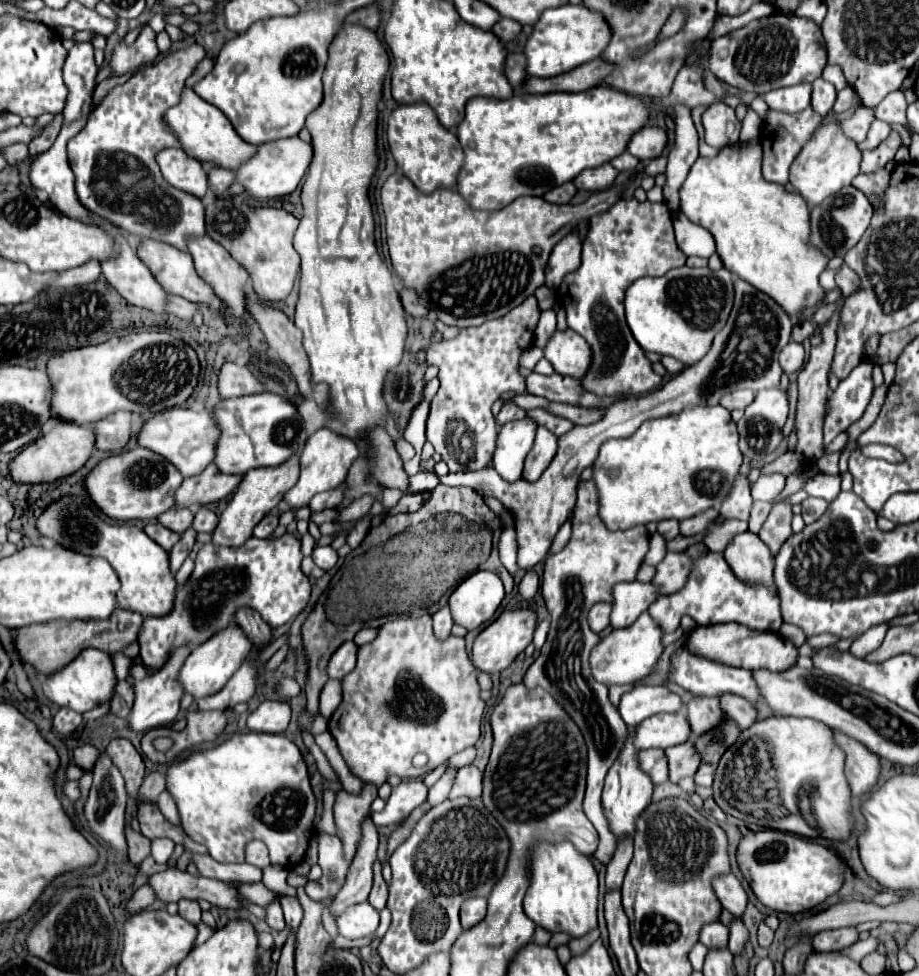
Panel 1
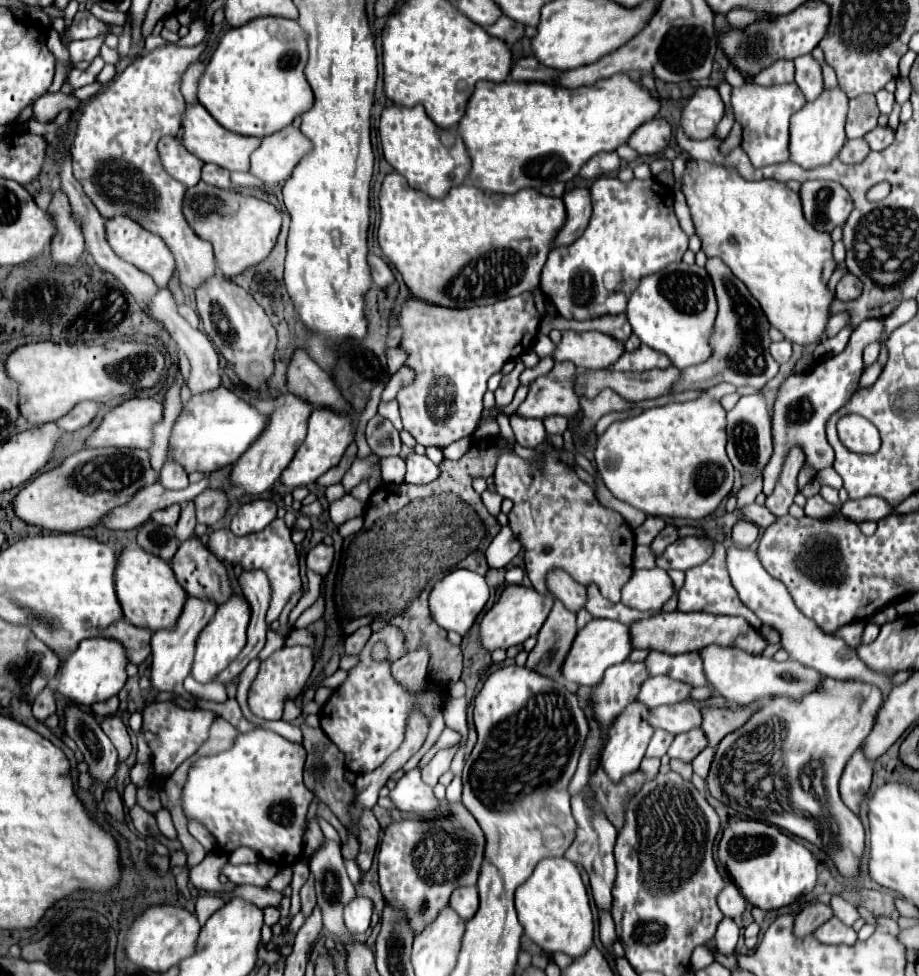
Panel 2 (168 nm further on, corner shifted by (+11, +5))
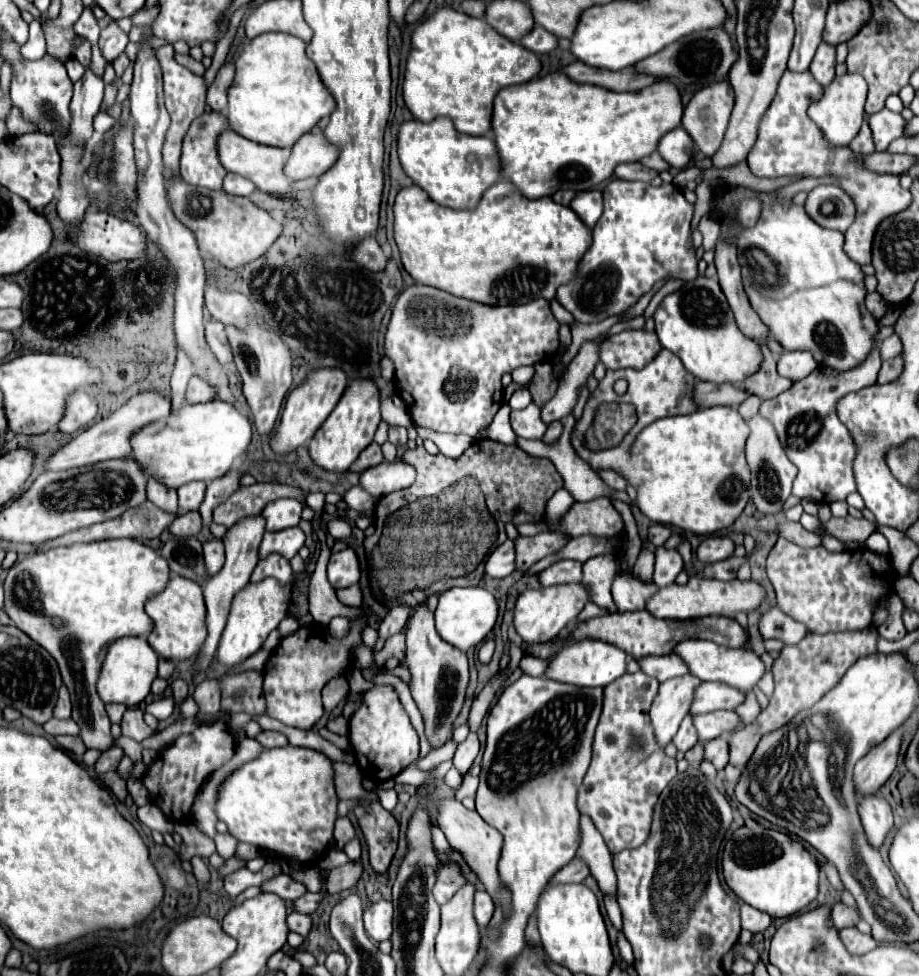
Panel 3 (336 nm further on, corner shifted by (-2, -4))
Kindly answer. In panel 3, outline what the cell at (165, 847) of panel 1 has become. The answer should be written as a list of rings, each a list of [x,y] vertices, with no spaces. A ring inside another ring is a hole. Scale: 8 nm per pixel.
[[[149,802],[137,810],[137,816],[141,824],[145,824],[149,830],[157,830],[161,834],[173,834],[173,822],[161,812],[159,806]]]

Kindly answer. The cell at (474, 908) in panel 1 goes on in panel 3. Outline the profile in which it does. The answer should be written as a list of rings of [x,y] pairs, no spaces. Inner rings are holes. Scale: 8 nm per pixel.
[[[477,890],[475,892],[475,920],[481,930],[487,928],[491,916],[493,916],[493,910],[495,910],[493,898],[485,890]]]

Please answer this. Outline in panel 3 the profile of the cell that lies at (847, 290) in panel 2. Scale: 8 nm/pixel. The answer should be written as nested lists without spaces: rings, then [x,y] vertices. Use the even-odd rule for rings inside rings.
[[[869,292],[869,294],[865,296],[865,306],[867,306],[867,310],[869,310],[877,320],[889,310],[889,304],[885,304],[885,300],[881,300],[879,292]]]

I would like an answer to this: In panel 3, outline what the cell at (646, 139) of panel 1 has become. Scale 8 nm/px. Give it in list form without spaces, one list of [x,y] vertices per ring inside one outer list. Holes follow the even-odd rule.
[[[675,128],[659,140],[657,152],[673,168],[685,168],[693,154],[693,140],[683,128]]]

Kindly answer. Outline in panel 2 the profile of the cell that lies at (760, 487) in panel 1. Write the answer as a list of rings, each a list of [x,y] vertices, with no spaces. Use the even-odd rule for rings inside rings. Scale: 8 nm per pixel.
[[[868,319],[860,323],[860,327],[852,333],[846,349],[838,355],[820,359],[818,365],[810,373],[796,373],[784,379],[784,383],[778,389],[778,395],[772,405],[772,437],[774,437],[774,455],[766,467],[764,473],[764,493],[770,495],[776,487],[776,481],[780,477],[784,459],[788,457],[788,451],[792,447],[804,449],[804,469],[822,471],[826,467],[832,467],[834,463],[834,451],[830,443],[826,441],[826,421],[832,413],[836,413],[844,403],[850,399],[850,395],[856,391],[860,375],[864,371],[862,351],[866,345],[878,341],[884,333],[884,319]]]

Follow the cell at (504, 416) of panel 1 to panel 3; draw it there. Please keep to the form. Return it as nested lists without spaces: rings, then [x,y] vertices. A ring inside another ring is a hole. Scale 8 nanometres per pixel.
[[[519,388],[513,396],[511,396],[511,400],[509,400],[509,406],[511,406],[511,410],[523,410],[527,404],[531,404],[531,392],[527,390],[527,388]]]

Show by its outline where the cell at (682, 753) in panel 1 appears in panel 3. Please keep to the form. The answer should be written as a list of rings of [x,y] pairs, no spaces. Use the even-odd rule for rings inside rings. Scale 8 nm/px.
[[[719,736],[715,740],[709,740],[703,746],[703,758],[709,760],[717,770],[723,770],[727,760],[729,760],[729,744],[727,744],[727,736]]]

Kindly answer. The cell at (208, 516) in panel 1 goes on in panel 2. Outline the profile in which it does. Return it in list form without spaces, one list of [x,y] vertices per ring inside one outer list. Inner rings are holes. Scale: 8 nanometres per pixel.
[[[206,489],[196,499],[196,519],[204,525],[214,525],[218,519],[224,517],[224,513],[230,507],[230,499],[220,489]]]

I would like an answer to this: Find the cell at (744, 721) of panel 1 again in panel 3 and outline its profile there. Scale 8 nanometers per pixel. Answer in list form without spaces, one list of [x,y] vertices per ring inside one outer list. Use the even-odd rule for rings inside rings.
[[[673,654],[673,656],[649,656],[649,660],[639,660],[639,664],[641,664],[641,670],[645,674],[657,678],[659,682],[691,674],[687,664],[683,662],[683,658],[677,654]]]

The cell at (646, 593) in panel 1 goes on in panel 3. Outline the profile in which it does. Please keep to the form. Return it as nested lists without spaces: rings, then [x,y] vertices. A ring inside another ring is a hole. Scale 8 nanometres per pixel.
[[[697,576],[697,578],[691,578],[685,586],[669,584],[665,588],[659,588],[651,598],[647,598],[645,610],[655,618],[673,618],[673,620],[693,620],[693,618],[711,616],[711,614],[735,618],[735,614],[743,610],[745,612],[755,610],[763,602],[763,596],[765,596],[763,588],[753,580],[721,582],[721,580],[703,580],[701,576]]]

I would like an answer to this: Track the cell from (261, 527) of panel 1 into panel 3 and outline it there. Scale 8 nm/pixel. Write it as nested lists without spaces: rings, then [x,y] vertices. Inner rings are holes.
[[[281,498],[281,500],[271,502],[261,512],[261,516],[265,518],[265,530],[277,532],[277,530],[297,526],[301,520],[301,510],[303,510],[303,504],[295,498]]]

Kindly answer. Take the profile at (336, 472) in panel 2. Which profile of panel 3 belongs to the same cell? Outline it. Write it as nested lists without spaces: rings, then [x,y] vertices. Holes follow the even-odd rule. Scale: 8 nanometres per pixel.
[[[373,442],[373,444],[369,444],[369,446],[359,454],[359,458],[351,464],[349,472],[353,472],[353,474],[361,474],[361,472],[367,470],[371,464],[379,464],[379,462],[383,462],[381,446]]]

